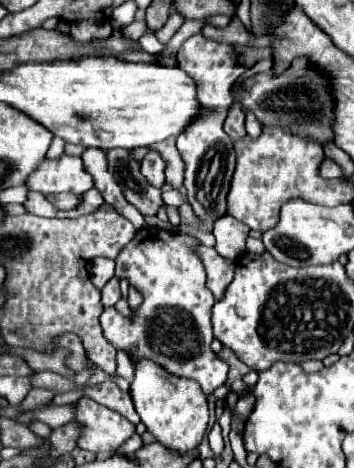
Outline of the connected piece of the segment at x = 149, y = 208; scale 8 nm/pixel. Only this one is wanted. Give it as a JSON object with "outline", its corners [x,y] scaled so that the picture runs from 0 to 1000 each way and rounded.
{"outline":[[[311,321],[305,325],[305,355],[322,372],[328,389],[345,397],[350,423],[384,440],[404,462],[441,462],[458,427],[455,404],[429,402],[407,389],[395,372],[395,350],[373,338],[362,321]]]}

